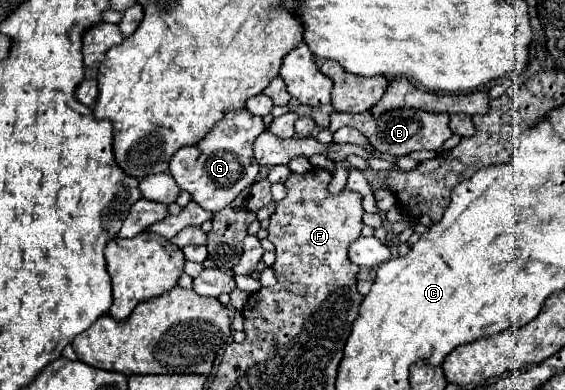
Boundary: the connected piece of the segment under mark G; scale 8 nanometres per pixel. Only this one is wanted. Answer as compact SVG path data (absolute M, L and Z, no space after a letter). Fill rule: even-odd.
M247 108L227 114L197 146L185 146L169 162L169 174L181 190L187 190L197 204L209 212L219 212L231 204L239 192L251 186L259 174L259 164L253 158L253 142L265 132L261 116L253 116Z

